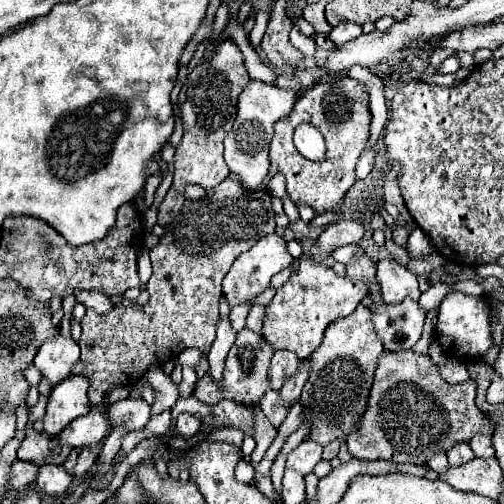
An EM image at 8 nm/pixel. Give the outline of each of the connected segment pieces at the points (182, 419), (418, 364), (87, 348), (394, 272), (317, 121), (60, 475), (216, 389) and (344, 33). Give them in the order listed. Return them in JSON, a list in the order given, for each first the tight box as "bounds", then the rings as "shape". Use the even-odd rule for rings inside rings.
[{"bounds":[176,414,202,438],"shape":[[[180,414],[178,420],[176,420],[176,430],[184,438],[192,438],[200,430],[200,426],[202,426],[200,420],[192,414]]]},{"bounds":[346,352,490,464],"shape":[[[382,352],[370,390],[368,410],[360,430],[346,440],[348,450],[360,460],[392,460],[426,464],[436,452],[446,452],[456,442],[468,442],[474,434],[490,434],[484,414],[474,404],[476,382],[450,386],[432,366],[428,356],[410,352]]]},{"bounds":[72,178,276,408],"shape":[[[226,178],[214,190],[210,190],[200,200],[186,200],[182,210],[176,214],[172,224],[166,228],[158,246],[150,250],[152,260],[152,278],[146,284],[150,294],[148,304],[140,308],[116,306],[106,314],[98,314],[88,308],[82,318],[82,336],[80,336],[80,360],[72,366],[74,376],[84,376],[90,382],[88,398],[92,408],[98,408],[104,402],[104,396],[114,386],[126,386],[144,376],[148,366],[158,366],[162,362],[176,360],[176,356],[186,348],[198,348],[202,354],[208,354],[214,334],[216,334],[216,318],[218,318],[218,298],[222,294],[222,280],[228,274],[232,262],[254,246],[260,236],[272,234],[276,228],[274,210],[270,204],[270,194],[266,190],[248,190],[242,188],[240,182]]]},{"bounds":[376,258,418,304],"shape":[[[384,258],[376,264],[376,278],[380,284],[380,292],[386,304],[402,302],[404,298],[418,300],[418,280],[416,276],[402,264],[398,264],[394,258]]]},{"bounds":[270,76,370,212],"shape":[[[330,76],[324,82],[314,84],[306,90],[292,114],[284,122],[276,122],[274,138],[270,142],[270,162],[278,164],[278,170],[286,176],[286,192],[292,202],[304,202],[316,212],[328,212],[338,206],[344,194],[354,186],[356,174],[354,168],[360,156],[368,148],[370,140],[370,92],[368,86],[352,80],[348,76]],[[302,122],[314,124],[326,140],[326,160],[310,162],[294,146],[292,134],[294,128]]]},{"bounds":[36,464,72,498],"shape":[[[54,464],[40,466],[38,478],[36,478],[36,486],[46,496],[56,498],[56,496],[66,494],[70,484],[72,484],[72,476],[64,470],[64,466],[54,466]]]},{"bounds":[194,328,276,406],"shape":[[[242,328],[238,332],[238,338],[236,338],[234,346],[230,348],[230,352],[226,356],[226,368],[224,368],[222,380],[216,382],[210,374],[202,376],[196,382],[194,398],[198,398],[204,404],[218,404],[220,400],[232,400],[232,402],[246,404],[246,406],[260,404],[260,400],[264,398],[264,394],[270,390],[268,370],[270,370],[270,360],[274,356],[274,352],[276,350],[258,332]]]},{"bounds":[330,22,362,46],"shape":[[[340,22],[336,28],[332,28],[330,32],[330,40],[340,46],[340,44],[346,44],[354,38],[358,38],[362,34],[362,26],[354,24],[354,22]]]}]

